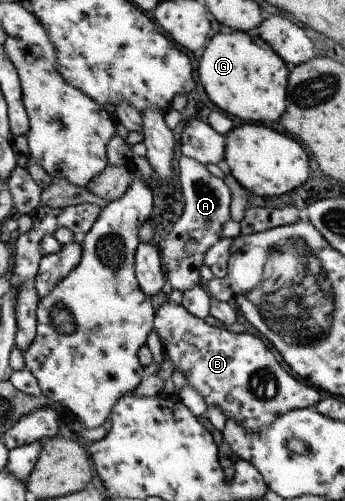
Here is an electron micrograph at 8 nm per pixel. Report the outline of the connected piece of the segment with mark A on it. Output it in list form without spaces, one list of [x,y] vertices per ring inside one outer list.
[[[187,156],[180,157],[178,163],[180,164],[178,179],[185,205],[181,217],[177,219],[172,231],[166,237],[160,253],[168,290],[179,290],[184,293],[196,285],[204,289],[207,286],[206,282],[200,280],[199,270],[204,264],[204,255],[208,249],[221,240],[222,225],[231,221],[229,213],[231,191],[224,181],[210,173],[204,164]]]

